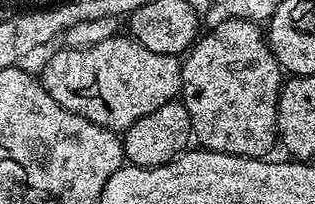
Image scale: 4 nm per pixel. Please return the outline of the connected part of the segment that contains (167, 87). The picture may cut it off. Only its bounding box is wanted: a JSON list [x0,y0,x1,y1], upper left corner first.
[40,17,284,158]

